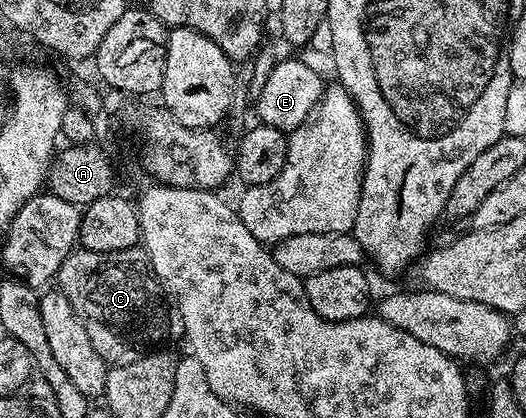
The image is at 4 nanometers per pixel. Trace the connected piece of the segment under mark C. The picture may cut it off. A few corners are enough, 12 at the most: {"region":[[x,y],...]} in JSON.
{"region":[[78,246],[56,286],[95,353],[129,362],[185,334],[144,250]]}

